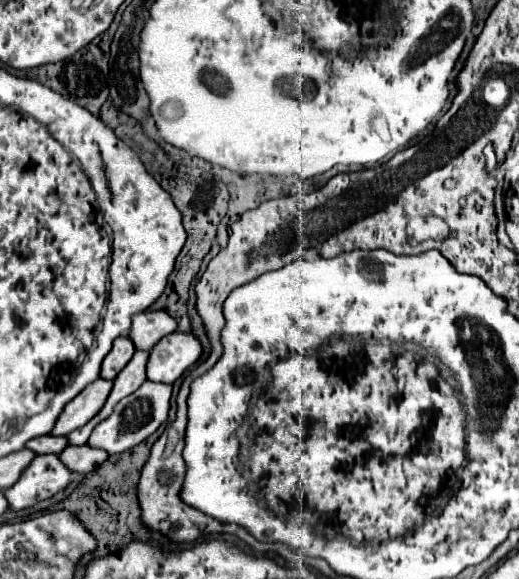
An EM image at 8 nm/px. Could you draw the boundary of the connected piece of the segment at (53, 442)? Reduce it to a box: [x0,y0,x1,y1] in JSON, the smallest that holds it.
[25,436,67,454]

